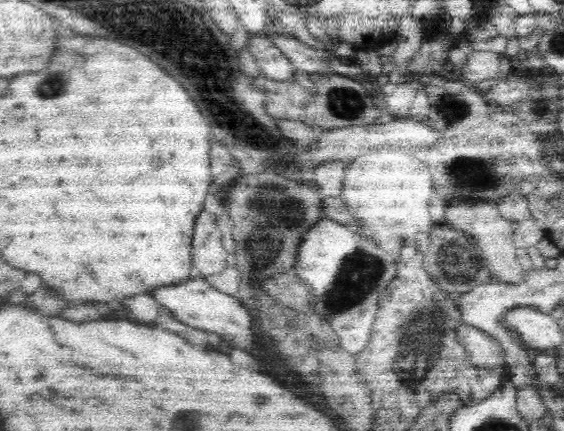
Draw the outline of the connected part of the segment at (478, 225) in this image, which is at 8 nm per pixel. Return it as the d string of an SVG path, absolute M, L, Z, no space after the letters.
M453 201L446 210L446 222L471 235L484 257L484 263L492 271L493 279L505 284L521 284L526 279L529 266L522 266L522 253L514 245L515 223L501 217L498 204L485 201Z

